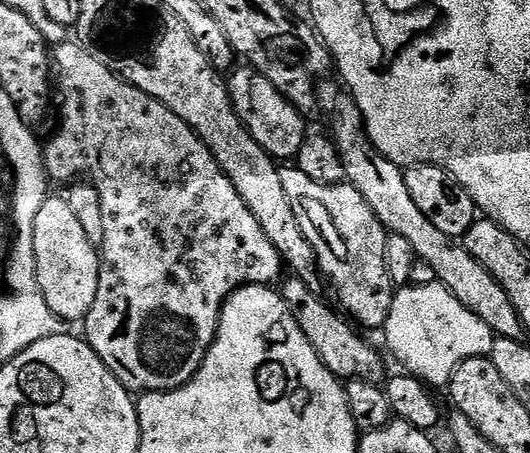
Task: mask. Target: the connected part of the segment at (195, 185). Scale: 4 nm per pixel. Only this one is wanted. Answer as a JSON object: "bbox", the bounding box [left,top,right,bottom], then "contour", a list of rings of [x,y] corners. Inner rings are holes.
{"bbox":[43,40,283,394],"contour":[[[76,40],[64,41],[52,50],[51,68],[55,78],[55,93],[59,98],[59,120],[56,122],[57,130],[56,125],[52,130],[53,138],[49,142],[46,140],[43,145],[46,171],[54,182],[73,183],[78,179],[88,179],[93,188],[99,191],[99,201],[102,203],[103,243],[99,248],[99,291],[95,291],[95,303],[91,303],[91,311],[83,322],[84,340],[88,341],[95,355],[103,359],[103,363],[113,372],[115,379],[119,379],[119,383],[123,383],[126,389],[134,394],[166,393],[183,387],[197,374],[215,339],[225,300],[244,285],[273,287],[282,280],[283,262],[279,251],[275,251],[267,235],[263,235],[259,221],[255,219],[255,215],[251,215],[243,199],[239,199],[239,193],[235,191],[231,179],[227,179],[211,151],[197,138],[195,131],[191,131],[191,127],[183,123],[183,119],[179,119],[179,115],[175,115],[151,95],[139,91],[123,78],[117,77],[107,67],[103,67],[103,63],[91,59],[91,55]]]}

